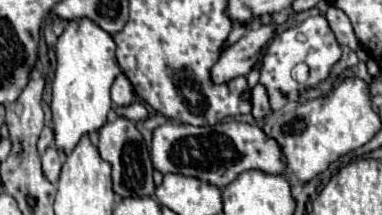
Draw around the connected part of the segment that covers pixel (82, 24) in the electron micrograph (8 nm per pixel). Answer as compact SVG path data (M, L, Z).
M89 19L69 21L55 47L57 67L53 79L53 131L57 151L69 155L83 135L93 135L105 125L111 111L109 89L113 79L121 73L115 59L115 41L101 27Z

